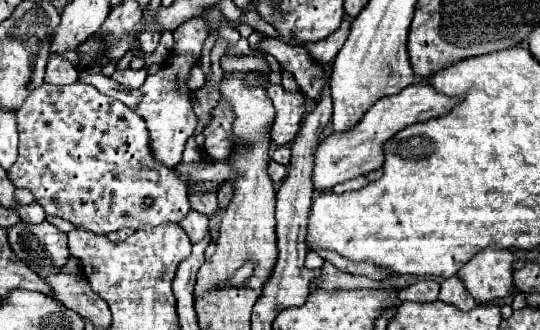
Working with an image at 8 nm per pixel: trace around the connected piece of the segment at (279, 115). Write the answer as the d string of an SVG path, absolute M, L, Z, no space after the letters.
M266 75L262 77L262 83L268 91L268 97L272 99L276 107L276 121L272 125L272 141L278 145L288 145L294 141L300 121L304 117L304 95L302 93L288 93L282 89L282 85L270 85Z

